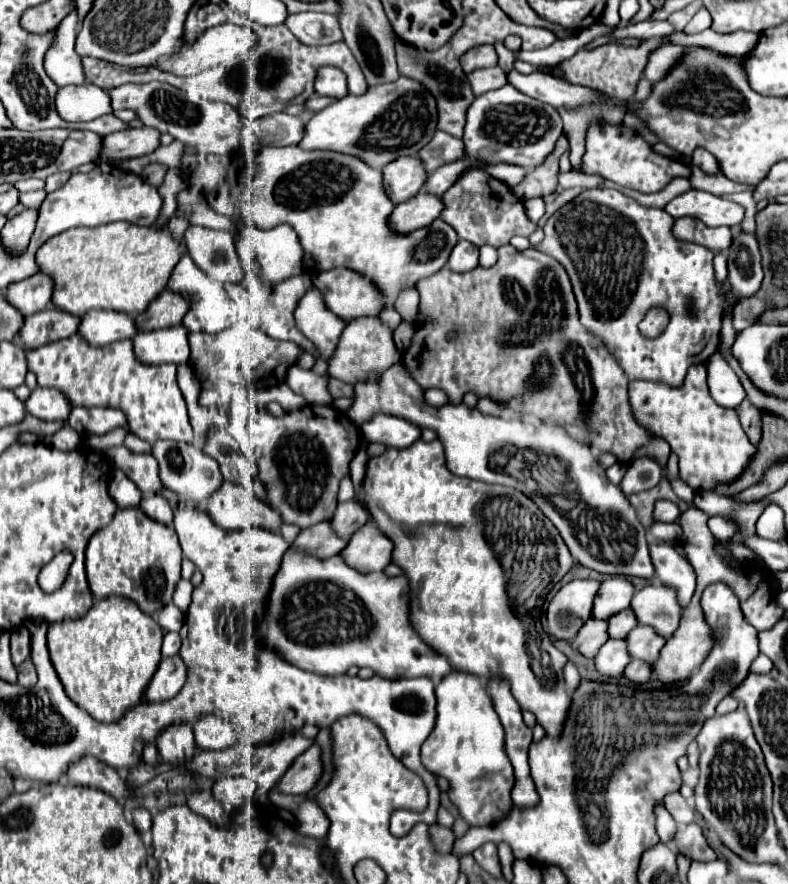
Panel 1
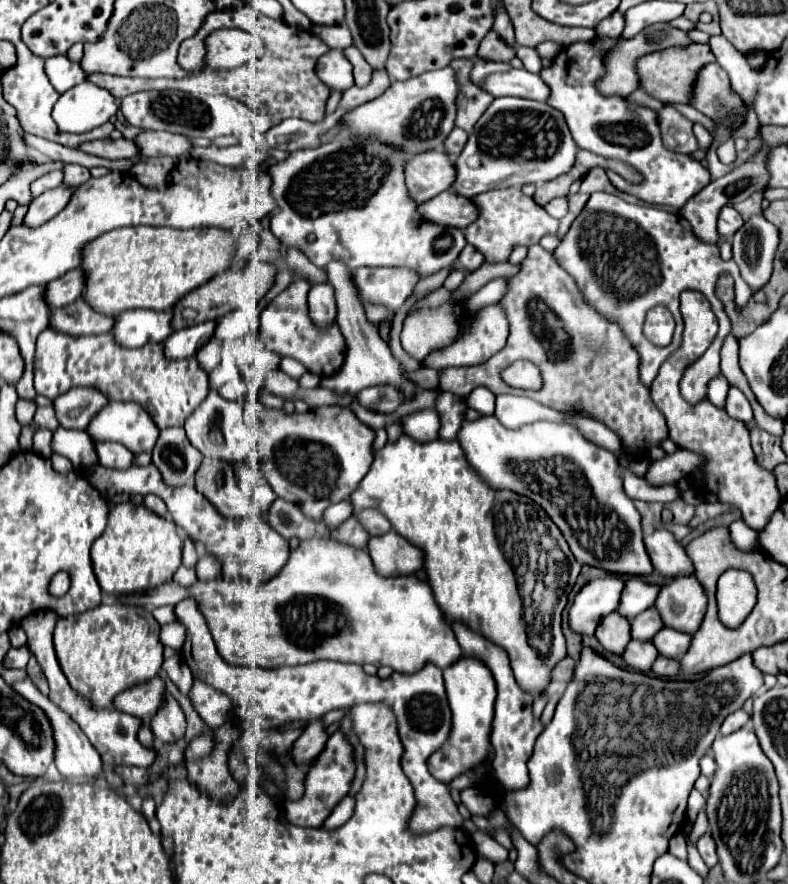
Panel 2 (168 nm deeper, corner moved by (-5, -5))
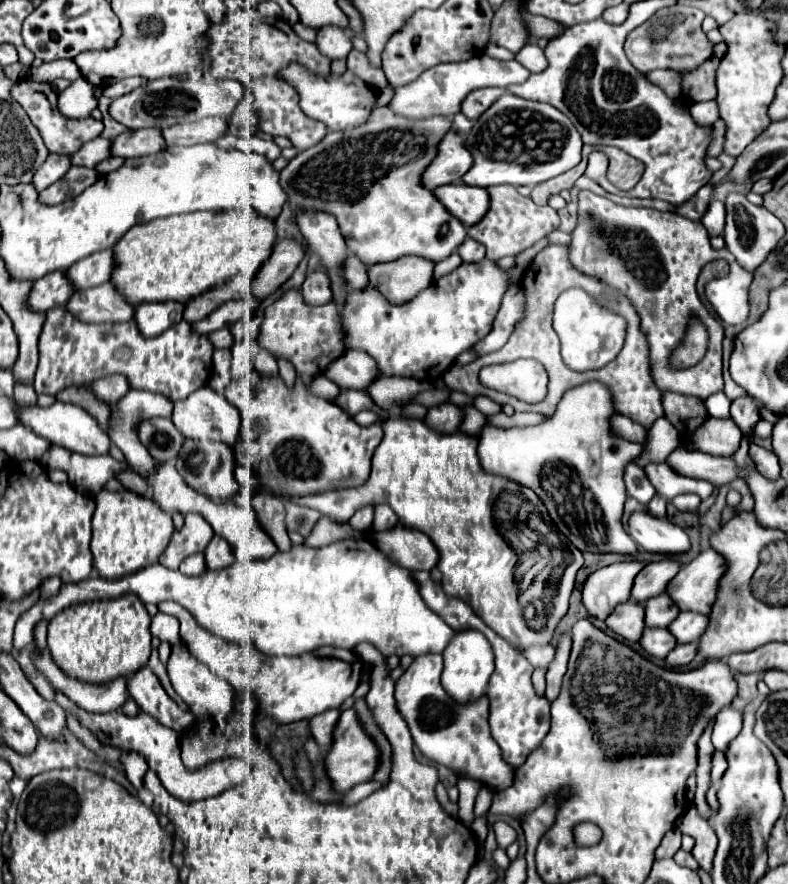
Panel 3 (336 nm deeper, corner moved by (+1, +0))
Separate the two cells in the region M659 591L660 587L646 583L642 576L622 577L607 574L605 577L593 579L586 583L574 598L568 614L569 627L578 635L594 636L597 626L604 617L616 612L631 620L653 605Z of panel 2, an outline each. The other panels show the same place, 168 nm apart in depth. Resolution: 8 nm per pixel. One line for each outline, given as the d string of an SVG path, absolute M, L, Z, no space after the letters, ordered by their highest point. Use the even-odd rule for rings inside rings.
M607 574L586 583L569 609L569 627L578 635L594 636L604 617L616 612L625 577Z
M642 576L625 577L616 613L627 620L633 619L653 605L659 591L660 587L646 583Z

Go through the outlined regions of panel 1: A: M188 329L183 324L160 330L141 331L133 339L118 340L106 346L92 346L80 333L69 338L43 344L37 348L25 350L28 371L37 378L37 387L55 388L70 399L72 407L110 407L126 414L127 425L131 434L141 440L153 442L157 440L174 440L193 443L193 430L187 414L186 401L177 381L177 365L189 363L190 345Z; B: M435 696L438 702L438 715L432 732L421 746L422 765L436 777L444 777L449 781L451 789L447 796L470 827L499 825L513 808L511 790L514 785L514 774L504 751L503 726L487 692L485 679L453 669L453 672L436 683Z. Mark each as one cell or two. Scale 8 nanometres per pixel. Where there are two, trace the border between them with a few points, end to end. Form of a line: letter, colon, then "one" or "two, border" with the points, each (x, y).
A: two, border (133, 339), (133, 352), (144, 363), (170, 362), (176, 365)
B: one

